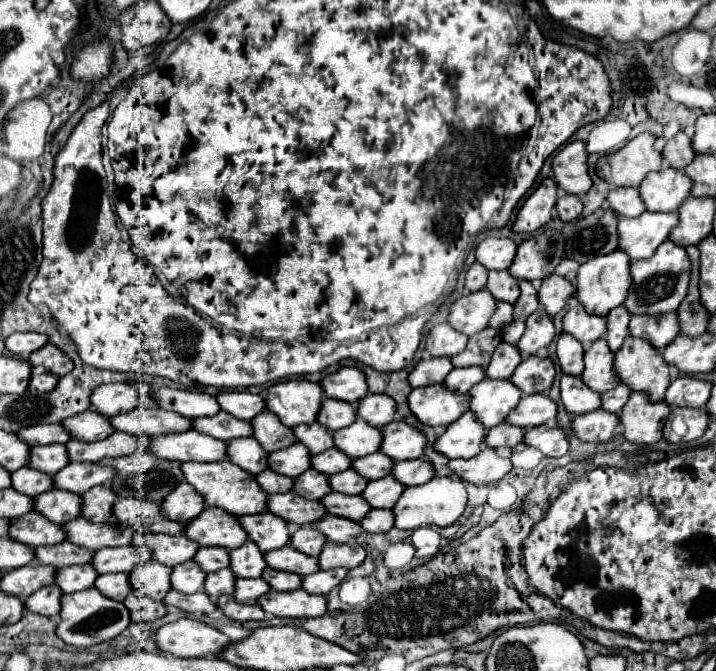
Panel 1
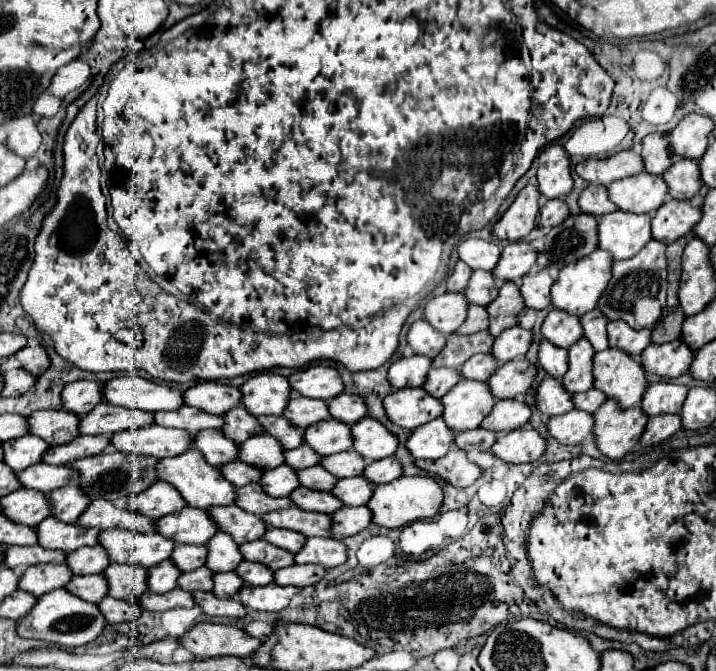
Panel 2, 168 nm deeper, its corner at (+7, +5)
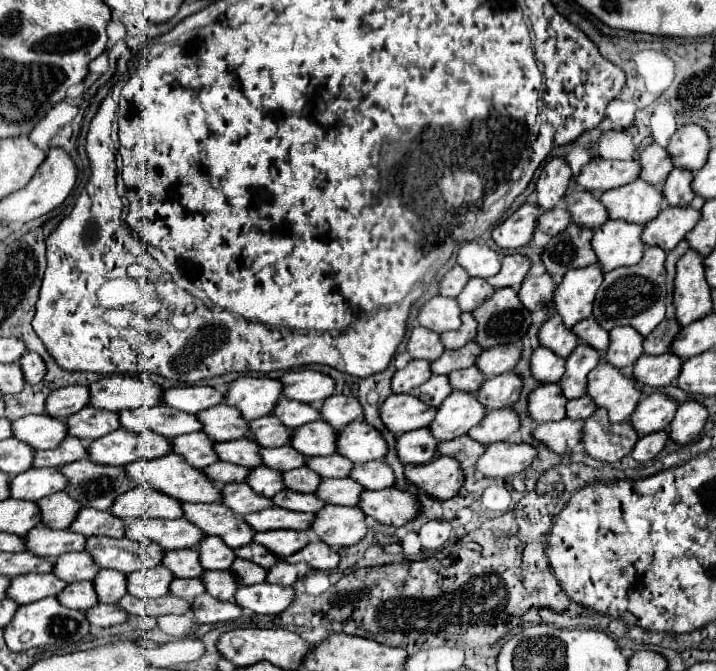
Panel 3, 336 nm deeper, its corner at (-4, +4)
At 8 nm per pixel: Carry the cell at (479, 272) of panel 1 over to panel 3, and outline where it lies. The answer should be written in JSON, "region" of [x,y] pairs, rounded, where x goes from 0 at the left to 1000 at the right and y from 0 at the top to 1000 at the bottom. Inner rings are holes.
{"region":[[[635,396],[633,402],[627,402],[622,411],[619,411],[619,417],[616,417],[616,423],[613,423],[613,438],[616,441],[627,441],[627,444],[638,444],[641,441],[641,435],[649,429],[649,423],[655,420],[655,414],[658,411],[652,411],[652,402],[649,399],[644,399],[644,396]]]}

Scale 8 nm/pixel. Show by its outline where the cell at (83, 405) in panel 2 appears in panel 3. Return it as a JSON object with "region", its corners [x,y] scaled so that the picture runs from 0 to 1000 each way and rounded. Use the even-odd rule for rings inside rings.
{"region":[[[91,575],[71,584],[66,596],[66,617],[74,623],[96,623],[99,617],[124,605],[124,596],[127,587],[122,575]]]}

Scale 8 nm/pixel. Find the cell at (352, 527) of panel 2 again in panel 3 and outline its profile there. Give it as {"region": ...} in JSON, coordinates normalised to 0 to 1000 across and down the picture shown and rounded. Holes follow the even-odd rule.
{"region":[[[459,754],[451,763],[443,763],[434,796],[446,799],[459,814],[493,814],[504,808],[513,796],[513,769],[504,757],[485,754]]]}

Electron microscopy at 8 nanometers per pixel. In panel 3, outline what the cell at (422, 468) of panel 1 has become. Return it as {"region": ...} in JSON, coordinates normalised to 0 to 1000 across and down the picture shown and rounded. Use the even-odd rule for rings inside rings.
{"region":[[[513,689],[513,692],[496,692],[490,712],[510,724],[510,730],[535,730],[546,727],[552,721],[549,697],[538,689]]]}

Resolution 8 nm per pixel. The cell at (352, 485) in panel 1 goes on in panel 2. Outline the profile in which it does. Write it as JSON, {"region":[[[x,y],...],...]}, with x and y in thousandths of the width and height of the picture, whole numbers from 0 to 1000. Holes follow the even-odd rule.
{"region":[[[450,693],[430,696],[425,702],[413,702],[413,711],[419,714],[419,723],[425,723],[430,729],[439,729],[439,732],[461,732],[466,726],[466,720],[472,717]]]}

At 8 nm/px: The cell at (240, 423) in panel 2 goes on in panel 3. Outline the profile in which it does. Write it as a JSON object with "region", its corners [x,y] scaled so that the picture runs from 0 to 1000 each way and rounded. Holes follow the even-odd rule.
{"region":[[[303,602],[300,608],[289,608],[289,614],[278,614],[275,623],[286,632],[289,650],[300,659],[320,659],[320,656],[334,656],[348,647],[348,632],[331,614],[331,608],[320,602]]]}

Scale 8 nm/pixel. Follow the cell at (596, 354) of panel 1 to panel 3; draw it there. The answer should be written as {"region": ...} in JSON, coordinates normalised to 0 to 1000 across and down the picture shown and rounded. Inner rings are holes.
{"region":[[[809,513],[797,531],[789,537],[789,560],[784,566],[786,587],[797,593],[811,593],[820,587],[820,557],[837,542],[837,525],[820,513]]]}

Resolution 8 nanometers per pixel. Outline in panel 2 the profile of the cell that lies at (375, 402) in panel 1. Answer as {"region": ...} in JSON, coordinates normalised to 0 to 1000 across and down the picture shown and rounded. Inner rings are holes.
{"region":[[[475,586],[464,598],[458,598],[458,615],[464,624],[489,633],[511,618],[511,601],[503,589]]]}

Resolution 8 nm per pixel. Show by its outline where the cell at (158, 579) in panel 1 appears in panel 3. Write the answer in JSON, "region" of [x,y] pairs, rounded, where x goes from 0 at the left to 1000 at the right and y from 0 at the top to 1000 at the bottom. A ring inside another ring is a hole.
{"region":[[[141,849],[130,864],[138,897],[163,900],[177,885],[177,858],[166,849]]]}

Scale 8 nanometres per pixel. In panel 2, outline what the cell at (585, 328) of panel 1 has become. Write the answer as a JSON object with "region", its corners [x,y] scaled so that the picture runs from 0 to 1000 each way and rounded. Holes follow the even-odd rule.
{"region":[[[771,461],[763,469],[754,493],[757,493],[757,502],[763,502],[765,508],[771,508],[771,514],[785,520],[796,520],[816,499],[810,487],[810,475],[782,461]]]}

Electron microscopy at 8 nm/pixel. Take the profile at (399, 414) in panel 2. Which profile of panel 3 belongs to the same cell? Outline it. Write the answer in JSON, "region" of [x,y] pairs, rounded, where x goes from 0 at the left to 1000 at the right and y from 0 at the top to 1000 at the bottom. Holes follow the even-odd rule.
{"region":[[[546,587],[532,608],[532,626],[552,647],[594,638],[608,623],[610,608],[594,602],[577,587]]]}

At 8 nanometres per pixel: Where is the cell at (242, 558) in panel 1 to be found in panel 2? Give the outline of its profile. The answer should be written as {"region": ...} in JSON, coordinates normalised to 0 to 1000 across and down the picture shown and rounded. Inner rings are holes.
{"region":[[[304,791],[291,809],[291,839],[288,845],[296,854],[307,854],[307,851],[327,851],[330,842],[341,833],[332,821],[332,812],[324,806],[321,797]]]}

